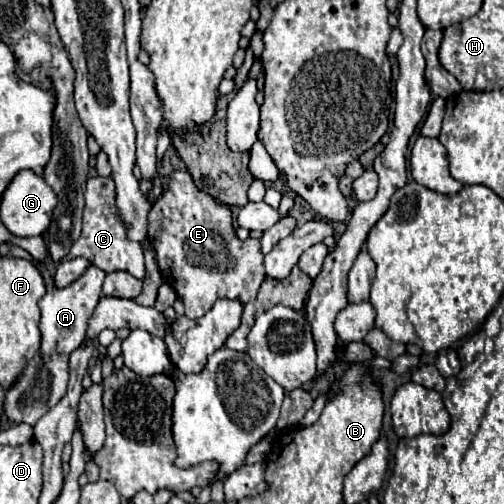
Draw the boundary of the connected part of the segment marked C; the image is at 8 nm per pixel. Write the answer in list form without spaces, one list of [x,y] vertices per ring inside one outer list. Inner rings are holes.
[[[94,176],[88,180],[86,186],[86,206],[84,206],[84,218],[82,218],[82,236],[74,242],[68,258],[86,256],[94,266],[98,266],[104,272],[130,272],[138,280],[146,280],[146,264],[142,246],[138,242],[128,242],[124,234],[124,226],[120,226],[120,220],[116,214],[112,214],[112,178],[100,178]]]

